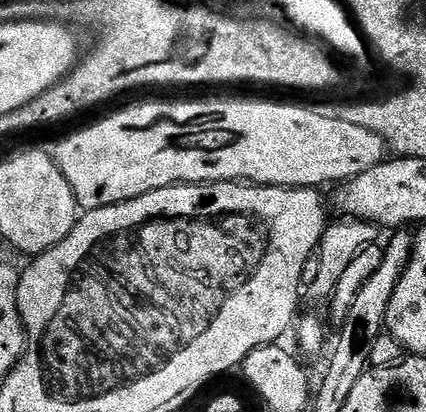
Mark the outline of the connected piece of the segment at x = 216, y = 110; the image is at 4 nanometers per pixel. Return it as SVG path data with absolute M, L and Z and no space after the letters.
M188 100L185 104L136 104L133 108L124 108L65 140L56 144L54 159L62 170L66 182L70 182L72 193L77 205L81 209L91 210L105 208L111 204L121 204L127 200L138 198L147 192L153 192L159 188L169 188L172 184L218 184L221 182L247 182L261 186L274 188L315 188L320 184L332 184L353 180L358 174L370 170L374 166L384 163L386 159L386 145L384 139L374 134L368 128L354 126L354 122L346 122L339 115L323 116L312 108L299 108L296 104L271 104L268 100Z

